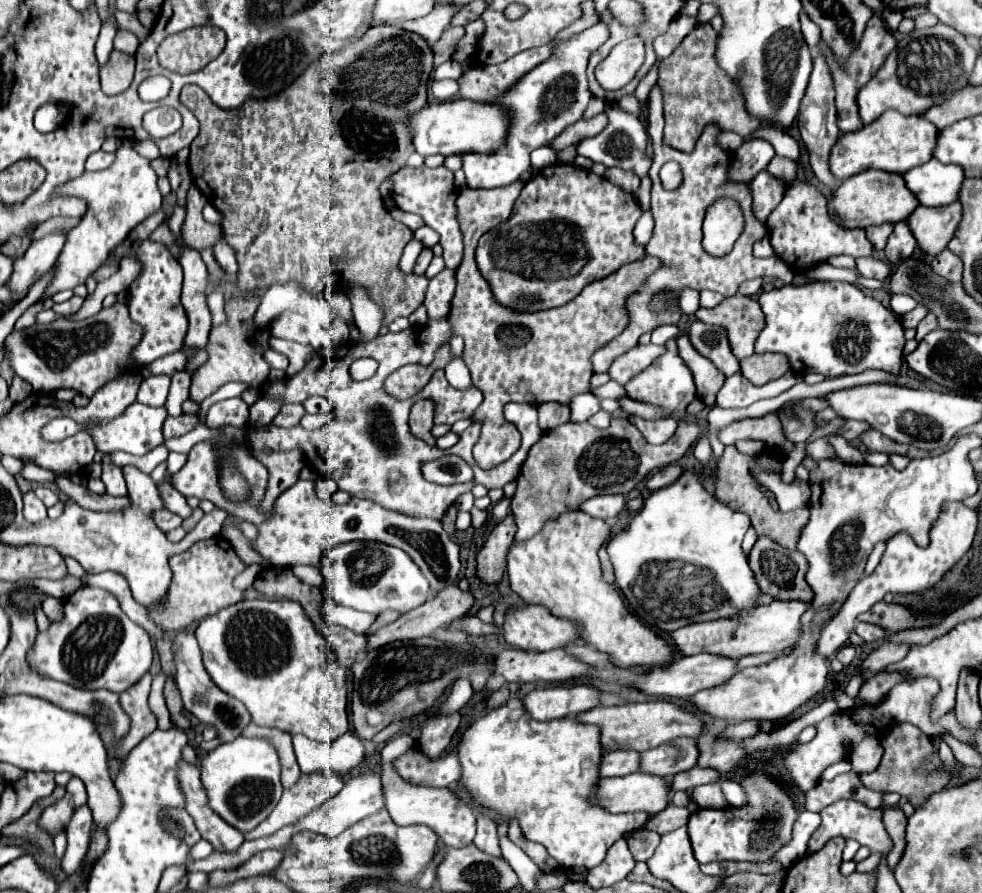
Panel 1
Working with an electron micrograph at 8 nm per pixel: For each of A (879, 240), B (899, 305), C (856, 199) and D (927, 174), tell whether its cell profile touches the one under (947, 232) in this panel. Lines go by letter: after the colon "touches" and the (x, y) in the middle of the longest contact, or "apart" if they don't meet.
A: apart
B: apart
C: touches (912, 213)
D: touches (938, 206)

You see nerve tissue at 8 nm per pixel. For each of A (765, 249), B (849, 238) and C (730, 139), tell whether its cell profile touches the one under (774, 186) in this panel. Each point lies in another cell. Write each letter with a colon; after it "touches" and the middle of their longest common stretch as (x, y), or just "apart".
A: apart
B: touches (777, 204)
C: apart

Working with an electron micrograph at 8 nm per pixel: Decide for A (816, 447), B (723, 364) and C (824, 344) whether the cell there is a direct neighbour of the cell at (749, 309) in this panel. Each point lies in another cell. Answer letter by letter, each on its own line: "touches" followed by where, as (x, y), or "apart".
A: apart
B: touches (725, 333)
C: touches (763, 324)

